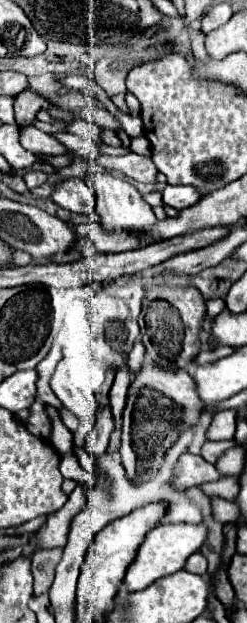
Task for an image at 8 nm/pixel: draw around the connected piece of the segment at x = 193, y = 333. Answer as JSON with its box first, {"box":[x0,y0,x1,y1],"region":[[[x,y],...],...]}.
{"box":[145,285,207,369],"region":[[[157,285],[145,293],[145,297],[151,299],[165,299],[173,307],[177,307],[183,327],[185,327],[185,341],[181,347],[181,353],[173,357],[173,363],[181,369],[185,369],[191,359],[199,353],[201,341],[199,341],[199,331],[203,317],[207,313],[203,297],[199,297],[199,289],[191,287],[169,287],[169,285]]]}

